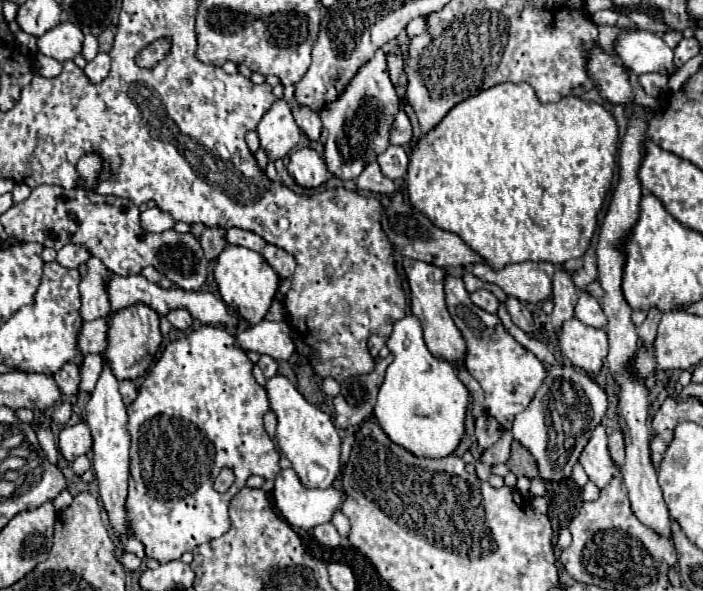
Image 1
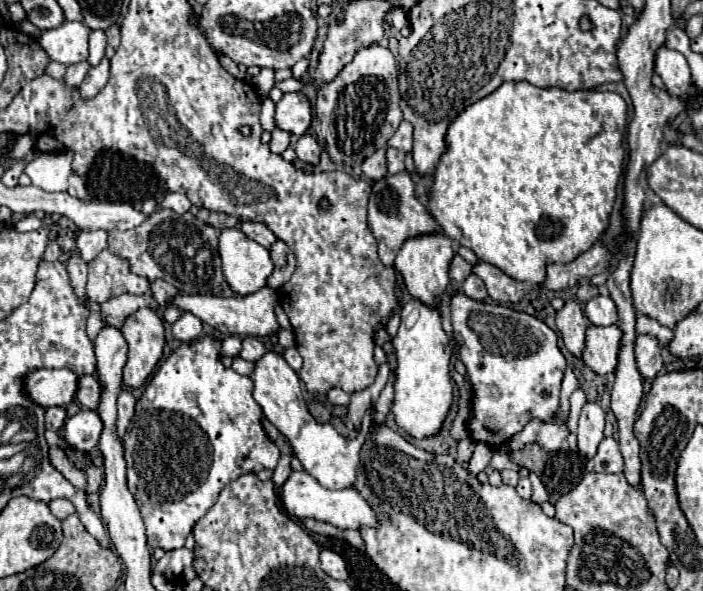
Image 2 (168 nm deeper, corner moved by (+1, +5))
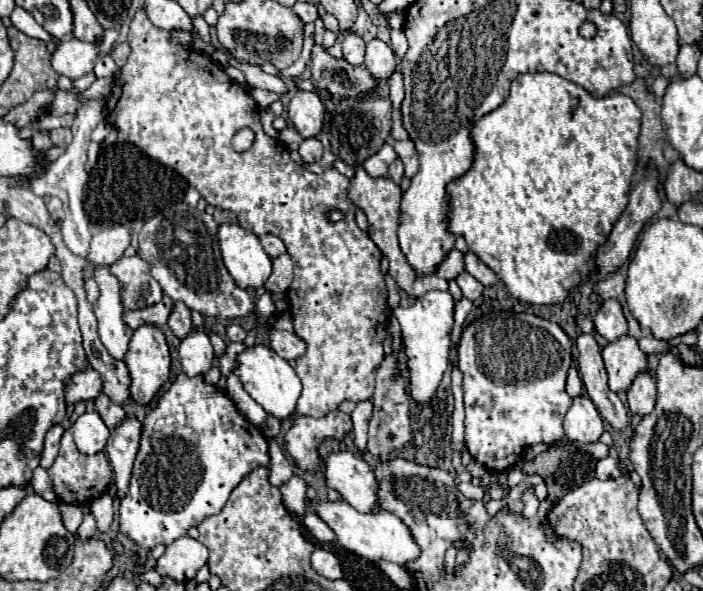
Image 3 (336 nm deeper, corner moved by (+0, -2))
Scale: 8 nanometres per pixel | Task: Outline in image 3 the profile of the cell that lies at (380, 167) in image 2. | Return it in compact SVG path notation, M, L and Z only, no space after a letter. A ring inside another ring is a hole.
M384 144L382 150L378 150L374 156L370 156L362 168L372 176L372 178L382 178L388 172L388 166L396 160L396 152L390 144Z

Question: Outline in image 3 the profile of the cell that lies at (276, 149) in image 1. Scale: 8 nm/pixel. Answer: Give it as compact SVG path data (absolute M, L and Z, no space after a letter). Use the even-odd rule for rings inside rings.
M298 90L288 106L288 120L302 138L318 136L324 120L324 104L316 92Z

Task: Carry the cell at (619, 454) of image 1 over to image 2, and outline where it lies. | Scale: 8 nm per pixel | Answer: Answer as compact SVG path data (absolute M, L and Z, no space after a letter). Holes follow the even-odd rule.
M605 437L595 453L587 461L587 471L597 471L597 473L619 473L623 471L623 457L619 451L619 443L613 437Z

